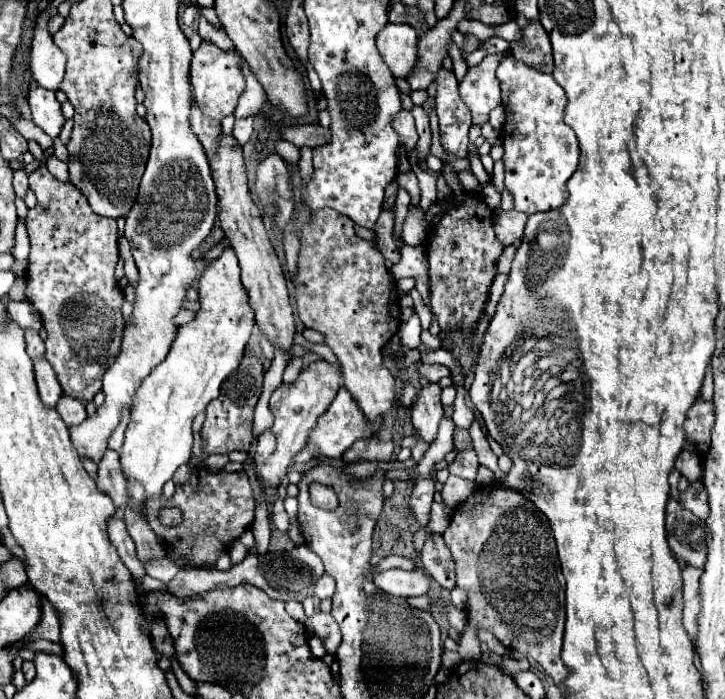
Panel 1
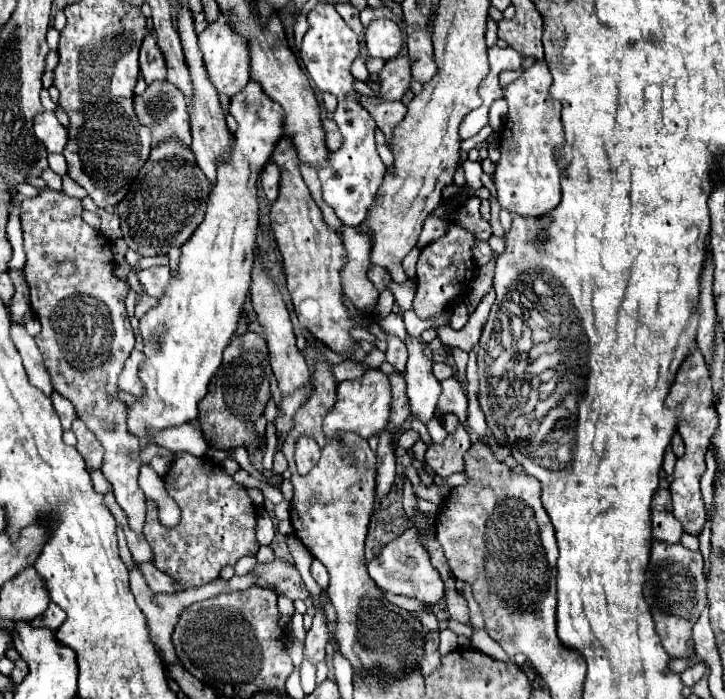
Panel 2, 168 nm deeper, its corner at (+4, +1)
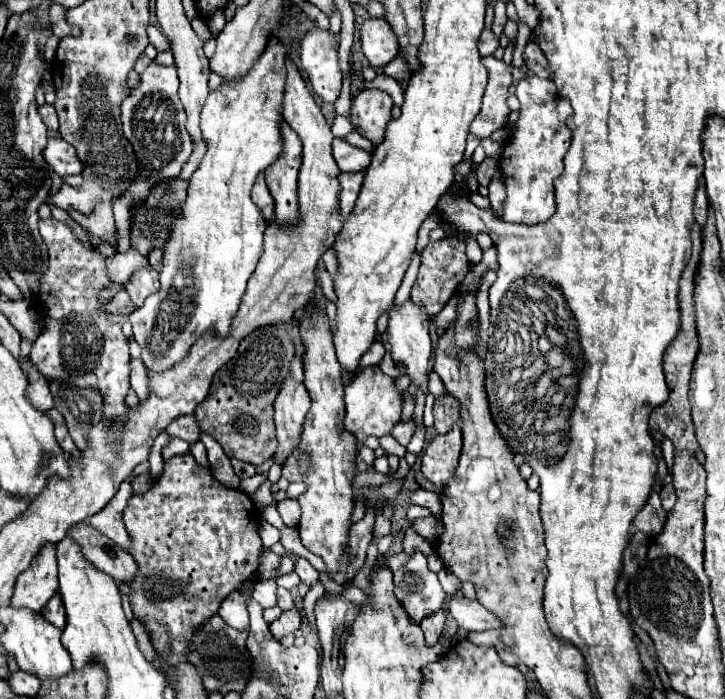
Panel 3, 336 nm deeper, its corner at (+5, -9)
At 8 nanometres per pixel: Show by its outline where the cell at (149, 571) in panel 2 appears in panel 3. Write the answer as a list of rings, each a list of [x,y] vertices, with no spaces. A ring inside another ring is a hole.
[[[77,522],[71,526],[71,532],[67,532],[69,538],[75,538],[79,546],[83,546],[83,556],[91,560],[99,570],[115,578],[117,582],[131,582],[137,570],[137,564],[129,552],[125,552],[121,546],[115,546],[105,534],[99,534],[93,526],[85,522]]]

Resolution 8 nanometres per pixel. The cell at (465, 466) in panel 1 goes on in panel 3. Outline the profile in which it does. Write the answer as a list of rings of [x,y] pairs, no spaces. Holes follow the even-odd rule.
[[[455,424],[447,434],[437,434],[421,456],[421,472],[437,488],[443,488],[455,474],[461,454],[461,428]]]

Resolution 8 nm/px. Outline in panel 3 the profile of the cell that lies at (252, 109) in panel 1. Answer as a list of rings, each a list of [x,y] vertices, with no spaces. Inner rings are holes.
[[[271,36],[271,42],[267,42],[267,50],[259,56],[259,60],[255,62],[255,66],[253,66],[243,78],[239,78],[239,82],[227,82],[227,80],[223,80],[221,86],[209,94],[209,98],[207,98],[207,102],[205,102],[205,106],[203,106],[203,110],[201,110],[201,134],[203,134],[203,140],[207,142],[207,152],[205,152],[205,156],[203,156],[203,160],[201,160],[201,164],[197,166],[197,170],[195,170],[195,172],[191,174],[191,178],[189,178],[187,198],[185,198],[185,202],[183,202],[181,208],[179,208],[179,210],[181,210],[181,218],[177,218],[177,220],[171,224],[171,238],[167,240],[167,246],[163,248],[163,268],[161,268],[161,272],[159,272],[159,274],[161,274],[161,288],[159,288],[159,292],[151,294],[151,296],[145,300],[143,308],[135,310],[135,312],[129,316],[129,320],[131,320],[131,324],[133,324],[133,336],[137,338],[137,344],[143,348],[143,364],[145,364],[149,370],[153,370],[153,372],[163,372],[163,370],[171,368],[175,362],[183,360],[183,358],[187,356],[189,348],[195,344],[195,340],[197,340],[205,330],[215,328],[221,336],[225,336],[227,330],[229,330],[231,318],[235,316],[235,312],[237,312],[237,308],[239,308],[241,296],[243,296],[245,286],[247,286],[247,280],[249,280],[249,276],[253,274],[253,270],[255,270],[255,266],[257,266],[257,262],[259,262],[259,254],[261,254],[261,250],[263,250],[261,242],[263,242],[265,220],[263,220],[261,212],[257,210],[257,206],[251,202],[249,192],[251,192],[251,186],[253,186],[257,174],[259,174],[261,170],[265,170],[265,168],[281,154],[281,150],[283,150],[281,130],[279,130],[279,124],[281,124],[281,120],[283,120],[283,116],[281,116],[281,108],[283,108],[283,86],[285,86],[285,46],[283,46],[281,40],[277,40],[275,36]]]

